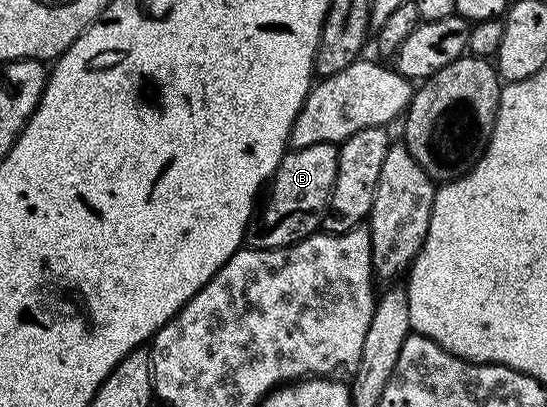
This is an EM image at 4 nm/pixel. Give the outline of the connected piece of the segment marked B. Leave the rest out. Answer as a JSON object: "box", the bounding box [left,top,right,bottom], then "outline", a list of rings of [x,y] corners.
{"box":[245,143,338,249],"outline":[[[316,143],[312,147],[303,149],[290,149],[282,156],[272,180],[265,194],[266,206],[261,206],[260,212],[246,226],[245,244],[251,249],[287,249],[305,237],[313,237],[319,232],[324,218],[330,208],[330,196],[336,183],[336,171],[338,170],[338,145],[328,143]]]}

